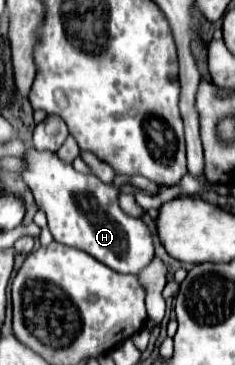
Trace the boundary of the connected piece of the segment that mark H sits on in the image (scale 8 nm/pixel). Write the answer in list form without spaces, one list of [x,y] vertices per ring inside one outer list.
[[[31,148],[23,160],[25,170],[21,176],[29,184],[38,207],[45,210],[49,230],[57,242],[79,248],[121,274],[139,274],[145,266],[151,264],[151,232],[139,218],[131,218],[119,208],[119,190],[115,186],[103,184],[93,174],[75,172],[73,166],[61,162],[55,152],[37,152]]]

